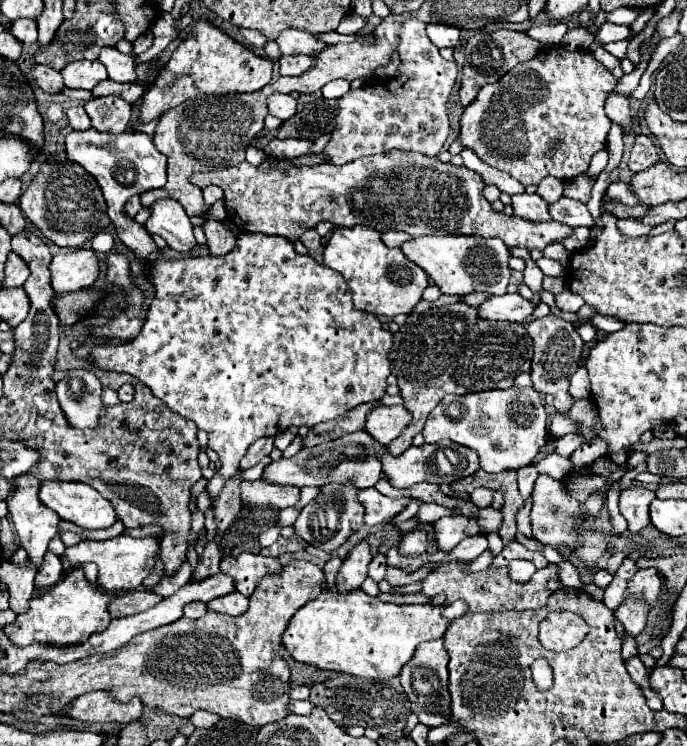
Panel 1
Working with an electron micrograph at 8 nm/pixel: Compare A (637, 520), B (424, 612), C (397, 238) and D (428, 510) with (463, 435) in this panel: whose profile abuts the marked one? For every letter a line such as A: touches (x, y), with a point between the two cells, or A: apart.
A: apart
B: apart
C: apart
D: apart

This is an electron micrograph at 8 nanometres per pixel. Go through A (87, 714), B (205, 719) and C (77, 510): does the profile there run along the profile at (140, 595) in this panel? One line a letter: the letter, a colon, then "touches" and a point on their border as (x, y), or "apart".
A: apart
B: apart
C: apart

